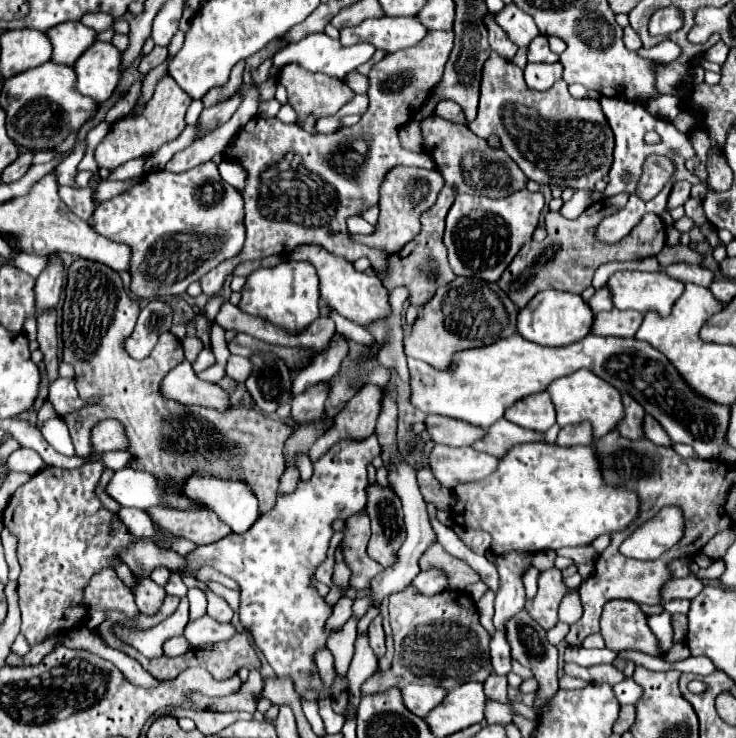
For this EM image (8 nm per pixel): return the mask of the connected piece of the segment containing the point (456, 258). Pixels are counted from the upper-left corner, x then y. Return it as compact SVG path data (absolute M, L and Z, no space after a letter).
M527 188L499 200L481 194L459 194L447 214L445 228L445 246L455 276L475 276L497 282L521 246L531 240L543 204L543 194L529 192Z

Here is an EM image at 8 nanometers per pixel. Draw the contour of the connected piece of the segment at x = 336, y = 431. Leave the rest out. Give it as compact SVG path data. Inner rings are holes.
M365 386L351 402L337 414L335 424L327 430L311 448L311 462L327 454L341 440L365 440L375 430L375 422L381 410L381 388Z

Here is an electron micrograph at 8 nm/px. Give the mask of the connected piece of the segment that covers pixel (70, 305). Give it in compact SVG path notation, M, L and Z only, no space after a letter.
M77 258L67 268L67 286L65 286L65 302L63 302L63 322L61 322L61 338L63 338L63 362L71 364L75 368L75 382L79 398L89 400L91 396L97 396L99 402L87 404L81 410L67 414L63 420L69 426L73 446L77 456L89 456L93 454L93 444L89 442L89 434L97 422L105 418L113 418L125 426L125 438L127 438L127 452L133 456L129 462L129 468L151 472L165 488L161 494L161 506L169 508L181 508L181 510L201 510L205 508L197 500L189 500L189 496L181 494L181 486L185 484L185 478L191 478L191 474L207 474L217 476L225 480L239 480L245 482L253 494L259 500L259 512L267 514L273 508L275 502L275 488L279 482L279 476L283 474L283 444L293 432L293 428L281 420L267 418L261 410L253 408L235 408L227 412L219 412L213 408L201 408L201 406L181 406L179 402L173 402L161 394L161 378L169 374L179 362L183 362L183 348L181 342L173 334L161 334L157 348L145 358L145 360L133 360L125 350L125 338L133 332L135 320L139 314L139 302L137 298L127 296L123 280L119 272L113 268Z

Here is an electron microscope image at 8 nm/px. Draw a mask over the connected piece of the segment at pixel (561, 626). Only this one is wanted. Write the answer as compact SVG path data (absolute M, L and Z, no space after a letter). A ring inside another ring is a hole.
M557 622L557 626L553 626L553 628L547 632L547 640L549 640L553 646L557 646L557 644L565 638L567 630L569 630L569 626L567 626L565 622Z

